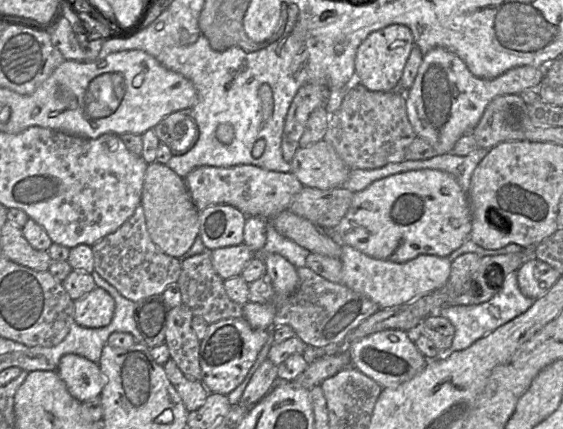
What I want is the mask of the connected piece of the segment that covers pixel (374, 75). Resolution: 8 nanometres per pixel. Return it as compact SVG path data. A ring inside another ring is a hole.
M391 24L370 33L356 52L355 81L370 91L390 92L398 89L404 67L414 46L411 30L403 24Z

